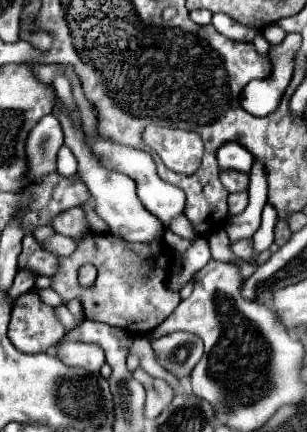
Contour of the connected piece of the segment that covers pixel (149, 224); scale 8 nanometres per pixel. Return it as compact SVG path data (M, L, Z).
M60 113L56 117L60 119L64 135L66 135L64 145L70 147L74 157L78 159L78 175L82 177L82 181L86 183L86 187L94 199L94 211L106 221L108 229L114 235L120 235L120 237L130 239L130 241L140 241L140 243L148 243L148 241L154 241L156 237L160 237L162 235L162 223L158 223L158 217L152 215L150 211L146 211L146 207L140 203L140 199L136 195L136 183L128 175L122 175L118 171L102 167L96 161L96 157L88 151L84 139L82 139L82 131L78 131L70 123L70 119L66 119L64 113Z

